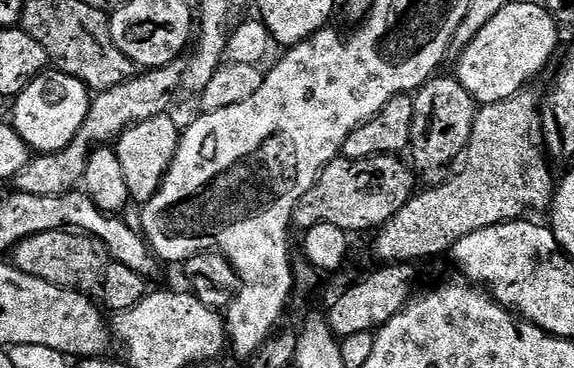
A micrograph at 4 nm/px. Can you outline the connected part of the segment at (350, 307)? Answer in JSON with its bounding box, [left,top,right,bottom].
[326,263,416,338]

